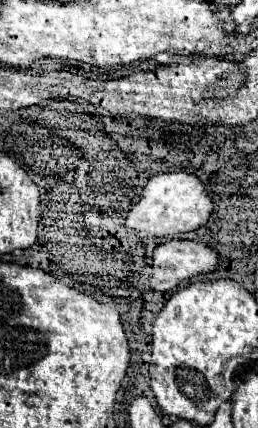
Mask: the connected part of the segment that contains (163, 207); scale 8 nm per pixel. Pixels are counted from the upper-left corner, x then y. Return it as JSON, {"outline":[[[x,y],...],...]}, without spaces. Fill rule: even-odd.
{"outline":[[[158,174],[146,184],[140,200],[134,204],[132,226],[134,230],[144,230],[150,236],[170,240],[182,232],[206,226],[212,212],[214,202],[206,186],[198,178],[194,178],[194,174]]]}

